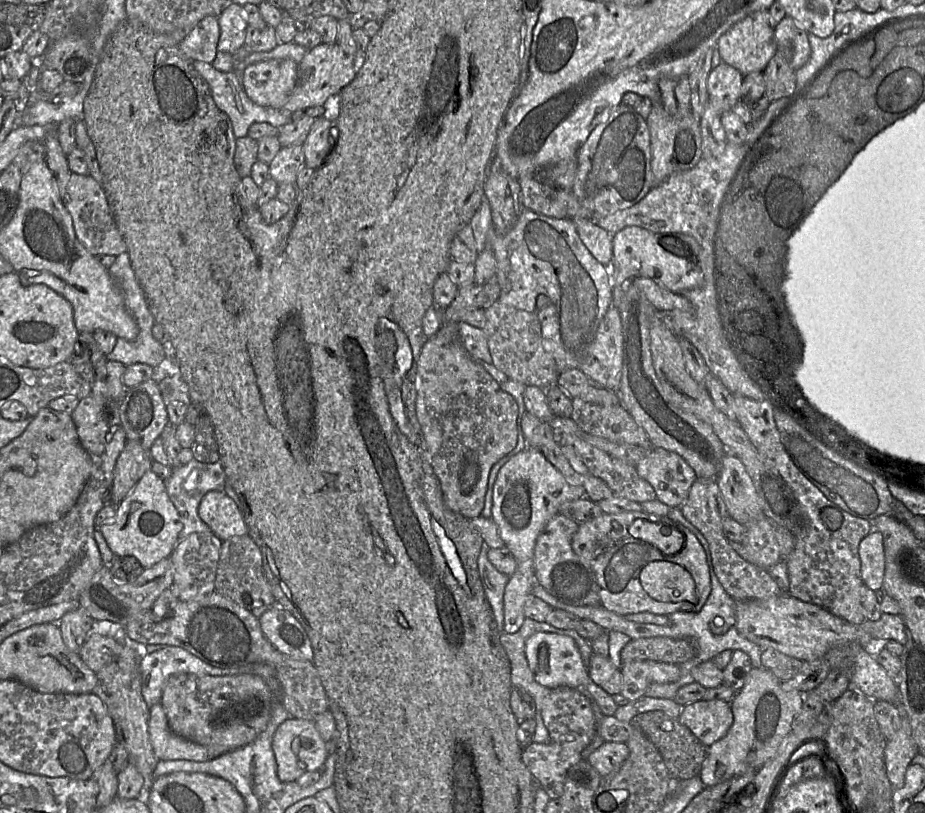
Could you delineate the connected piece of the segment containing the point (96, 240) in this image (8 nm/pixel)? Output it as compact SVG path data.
M71 173L64 203L72 217L76 237L91 254L118 256L127 252L126 243L119 232L104 189L91 175Z

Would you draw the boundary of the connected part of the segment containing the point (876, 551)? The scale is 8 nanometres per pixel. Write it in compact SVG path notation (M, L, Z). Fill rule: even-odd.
M870 531L859 543L861 578L867 588L877 591L883 586L885 556L882 534Z

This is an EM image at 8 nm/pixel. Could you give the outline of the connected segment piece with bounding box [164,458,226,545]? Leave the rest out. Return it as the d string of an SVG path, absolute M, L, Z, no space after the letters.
M193 458L186 465L173 468L172 475L164 482L169 499L177 509L182 522L182 530L178 535L176 545L193 533L212 534L211 529L200 519L198 507L206 493L210 491L225 491L226 475L220 462L206 464Z

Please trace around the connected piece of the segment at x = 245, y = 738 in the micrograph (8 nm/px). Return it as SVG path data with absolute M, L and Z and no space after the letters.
M177 674L165 684L161 703L171 730L203 745L213 759L253 742L267 728L275 699L280 703L279 695L275 697L258 675Z

